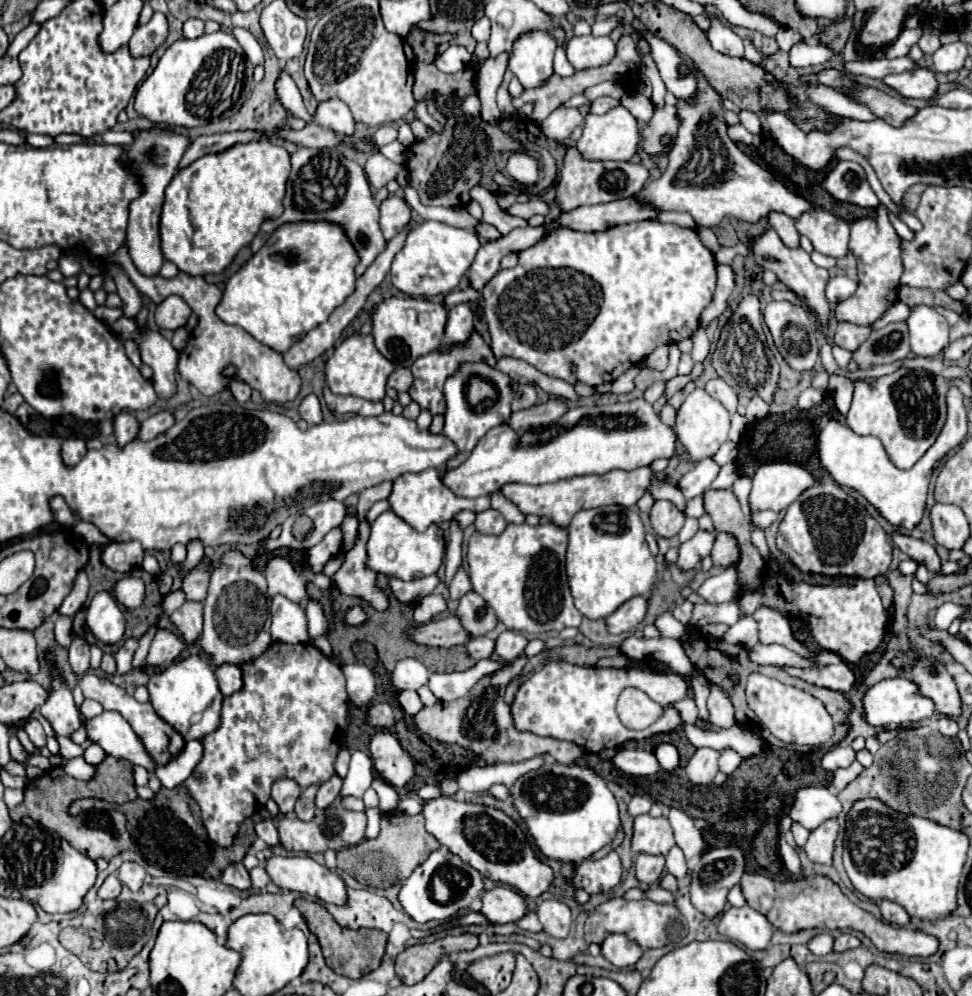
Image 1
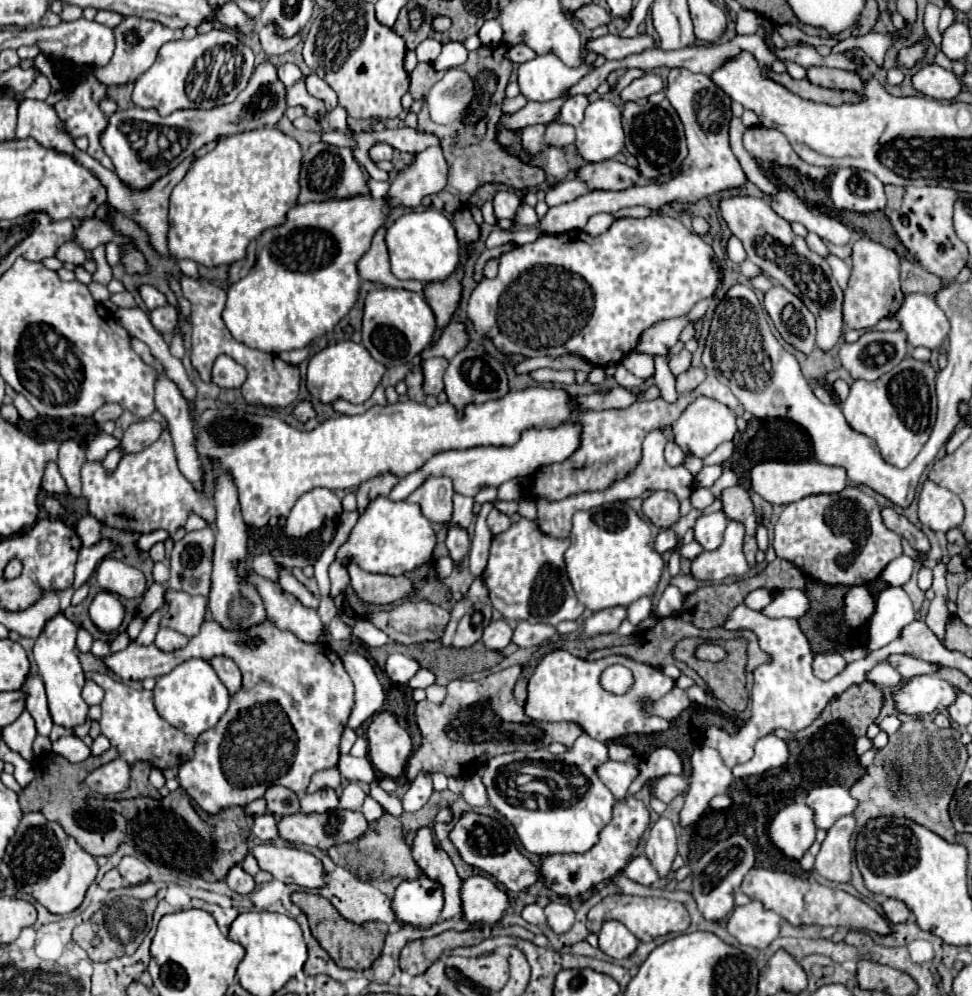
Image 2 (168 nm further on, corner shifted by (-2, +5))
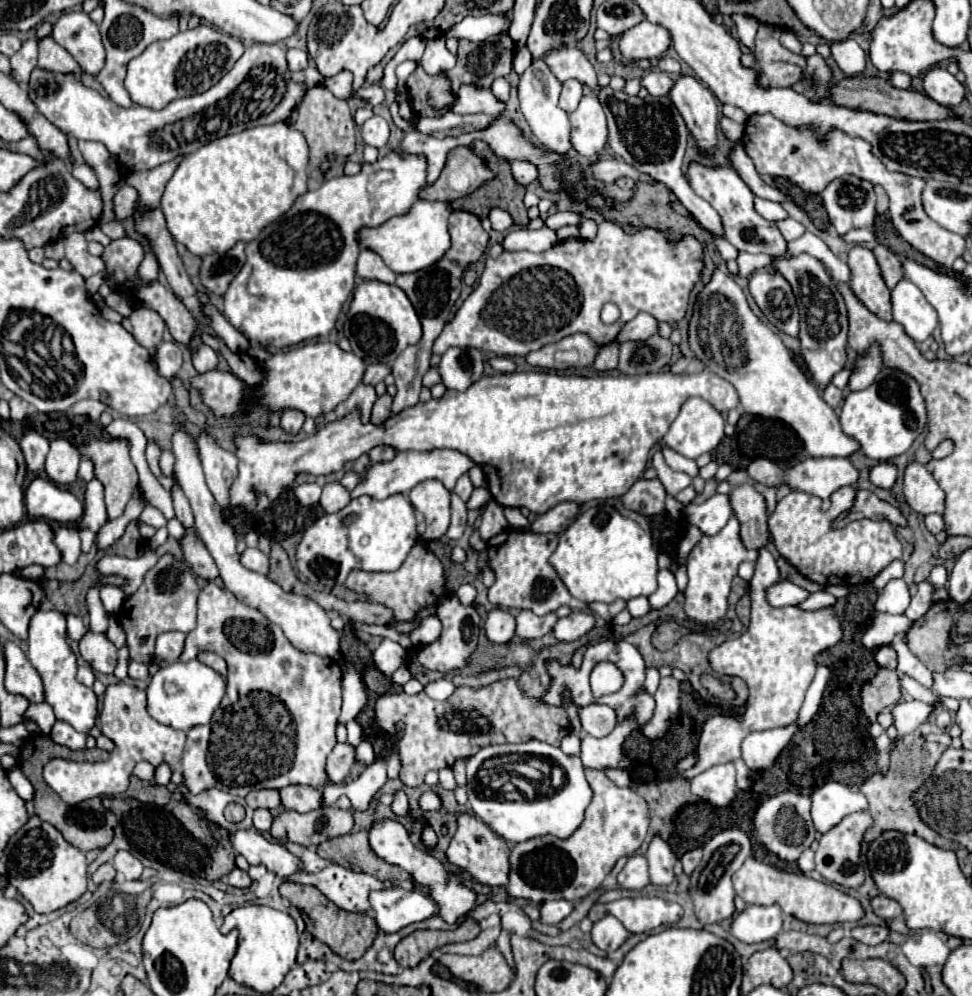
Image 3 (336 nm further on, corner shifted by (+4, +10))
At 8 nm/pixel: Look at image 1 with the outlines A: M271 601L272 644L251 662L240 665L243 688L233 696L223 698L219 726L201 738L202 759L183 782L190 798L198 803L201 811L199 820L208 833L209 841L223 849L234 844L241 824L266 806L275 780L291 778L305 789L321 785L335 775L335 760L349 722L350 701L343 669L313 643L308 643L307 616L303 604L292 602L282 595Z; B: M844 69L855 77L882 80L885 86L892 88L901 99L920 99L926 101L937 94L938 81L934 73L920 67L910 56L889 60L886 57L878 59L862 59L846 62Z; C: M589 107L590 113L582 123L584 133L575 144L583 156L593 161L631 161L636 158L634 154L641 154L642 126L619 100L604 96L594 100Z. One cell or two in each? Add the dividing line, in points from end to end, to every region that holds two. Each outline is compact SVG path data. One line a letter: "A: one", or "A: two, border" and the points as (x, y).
A: two, border (272, 641), (284, 641), (294, 644), (307, 643)
B: two, border (920, 67), (903, 72), (890, 73), (880, 79)
C: two, border (620, 104), (618, 103), (604, 113), (589, 114)

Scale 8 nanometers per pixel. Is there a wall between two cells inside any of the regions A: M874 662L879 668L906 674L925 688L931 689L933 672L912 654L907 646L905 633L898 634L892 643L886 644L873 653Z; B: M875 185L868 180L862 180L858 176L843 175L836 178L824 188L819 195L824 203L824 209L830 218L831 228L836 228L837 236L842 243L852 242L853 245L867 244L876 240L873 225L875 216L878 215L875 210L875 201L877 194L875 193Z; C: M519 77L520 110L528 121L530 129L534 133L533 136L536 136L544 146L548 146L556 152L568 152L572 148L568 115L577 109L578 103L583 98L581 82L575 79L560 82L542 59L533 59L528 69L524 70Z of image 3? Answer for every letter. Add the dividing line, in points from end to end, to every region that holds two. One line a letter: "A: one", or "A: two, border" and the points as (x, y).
A: two, border (892, 643), (891, 645), (897, 654), (897, 670)
B: two, border (871, 228), (853, 227), (839, 237)
C: two, border (563, 83), (558, 104), (568, 114)

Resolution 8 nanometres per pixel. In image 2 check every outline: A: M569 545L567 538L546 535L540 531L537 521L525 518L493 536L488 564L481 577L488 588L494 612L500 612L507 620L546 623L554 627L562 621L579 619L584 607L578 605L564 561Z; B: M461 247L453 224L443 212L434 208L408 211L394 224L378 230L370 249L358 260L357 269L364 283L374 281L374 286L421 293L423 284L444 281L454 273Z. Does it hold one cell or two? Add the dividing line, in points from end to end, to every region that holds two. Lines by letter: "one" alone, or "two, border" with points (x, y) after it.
A: one
B: two, border (387, 226), (383, 241), (387, 249), (390, 271), (398, 278), (418, 280), (422, 284)

